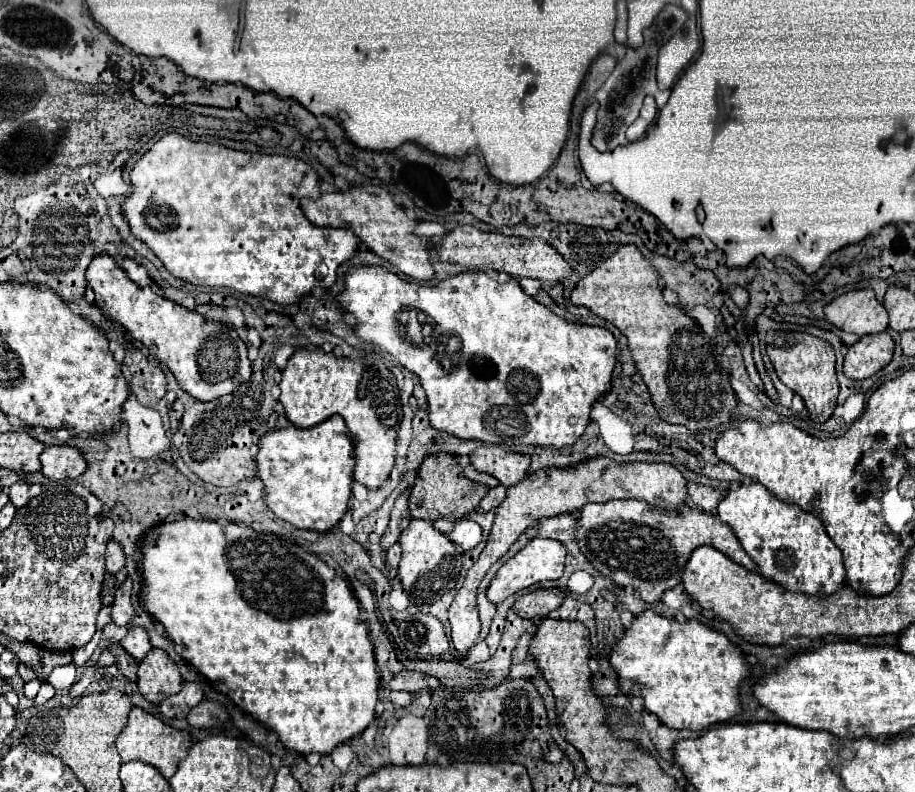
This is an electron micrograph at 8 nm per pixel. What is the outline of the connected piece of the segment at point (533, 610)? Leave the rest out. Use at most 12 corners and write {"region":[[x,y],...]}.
{"region":[[537,589],[517,599],[523,619],[543,619],[563,603],[559,589]]}

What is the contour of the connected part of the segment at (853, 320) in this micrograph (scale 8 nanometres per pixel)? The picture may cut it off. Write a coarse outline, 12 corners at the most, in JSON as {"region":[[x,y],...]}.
{"region":[[871,289],[839,295],[825,319],[859,337],[889,327]]}

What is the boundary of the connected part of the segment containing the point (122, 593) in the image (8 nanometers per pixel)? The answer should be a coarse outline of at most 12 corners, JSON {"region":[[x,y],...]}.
{"region":[[131,579],[117,589],[111,617],[129,625],[133,617]]}

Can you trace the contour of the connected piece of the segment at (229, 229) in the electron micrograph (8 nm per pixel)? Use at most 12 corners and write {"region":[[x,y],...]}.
{"region":[[163,135],[131,233],[189,283],[281,305],[361,241],[297,157]]}

